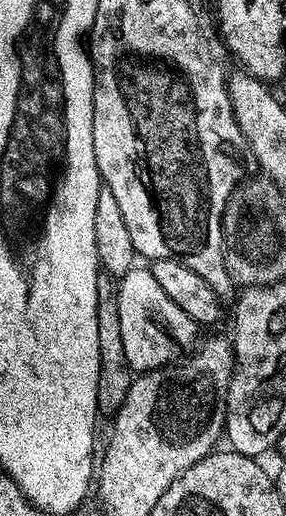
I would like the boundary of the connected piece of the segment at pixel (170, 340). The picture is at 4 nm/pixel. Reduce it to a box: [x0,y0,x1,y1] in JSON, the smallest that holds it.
[117,268,198,371]

